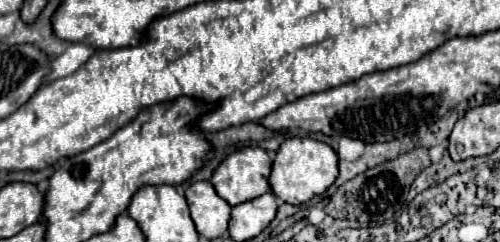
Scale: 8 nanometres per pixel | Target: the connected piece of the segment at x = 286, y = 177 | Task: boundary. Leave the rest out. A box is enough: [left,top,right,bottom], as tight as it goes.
[270,138,338,206]

